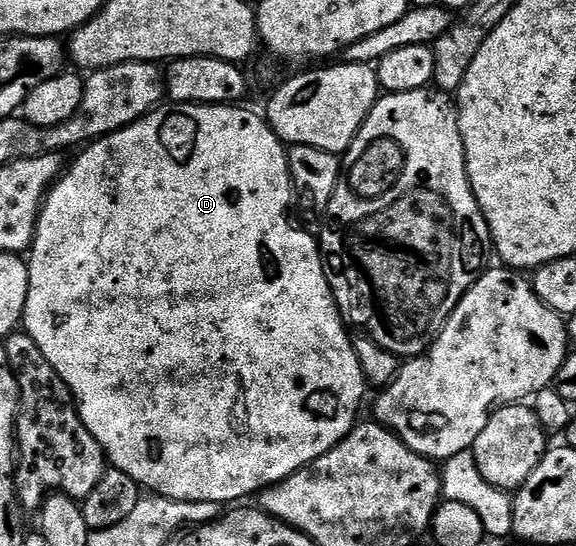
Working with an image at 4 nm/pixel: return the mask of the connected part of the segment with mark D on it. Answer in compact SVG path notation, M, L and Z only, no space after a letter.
M167 102L167 103L166 103L166 104L165 104L165 105L159 105L159 106L157 106L157 107L155 107L155 108L154 108L154 110L152 110L152 111L149 111L149 113L148 113L148 114L146 114L146 115L145 115L145 117L144 117L144 118L143 118L143 119L138 119L138 120L136 120L136 121L135 121L135 122L134 122L134 123L133 123L133 124L132 124L132 125L128 125L128 126L127 126L127 127L125 127L125 128L124 128L124 129L120 129L120 130L119 130L119 131L114 131L114 132L113 132L113 133L111 133L111 135L104 135L104 136L102 136L102 138L101 138L101 139L95 139L95 140L94 140L94 142L92 142L92 143L88 143L88 144L85 144L85 146L83 146L83 147L82 147L82 148L81 148L81 150L79 150L79 151L78 151L78 152L77 152L77 154L75 154L75 155L78 155L78 154L79 154L79 155L78 155L78 156L76 156L76 157L75 157L75 159L74 159L74 160L72 160L72 161L71 161L71 163L70 163L70 160L69 160L69 163L68 163L68 166L67 166L67 167L66 167L66 168L65 168L65 170L63 170L63 171L62 171L62 173L61 173L61 174L60 174L60 175L59 175L59 176L58 176L58 178L57 178L57 179L55 179L55 180L54 180L54 182L53 182L53 184L52 184L52 186L51 186L51 188L50 188L50 190L49 190L49 191L47 191L47 192L46 192L46 197L45 197L45 200L44 200L44 202L43 202L43 205L42 205L42 209L41 209L41 211L39 211L39 213L38 213L38 227L37 227L37 228L36 228L36 229L35 229L35 230L34 230L34 241L33 241L33 244L32 244L32 246L31 246L31 248L30 248L30 250L29 250L29 252L28 252L28 262L29 262L29 264L30 264L30 284L29 284L29 285L28 285L28 301L27 301L27 302L26 302L26 313L25 313L25 316L24 316L24 330L25 330L25 332L26 332L26 334L28 334L28 335L30 335L30 336L31 336L31 337L32 337L32 341L36 341L36 345L40 345L40 353L44 353L44 357L45 357L45 358L46 358L46 360L47 360L47 361L48 361L48 365L52 365L52 369L53 369L53 370L54 370L54 371L55 371L55 373L57 373L57 374L58 374L58 376L59 376L59 377L60 377L60 378L61 378L61 379L62 379L62 380L63 380L63 381L64 381L64 385L65 385L65 386L66 386L66 388L68 388L68 389L69 389L69 391L70 391L70 397L71 397L71 399L73 399L73 401L74 401L74 406L75 406L75 407L77 407L77 409L78 409L78 416L79 416L79 417L81 417L81 419L82 419L82 420L83 420L83 421L84 421L84 425L85 425L85 426L86 426L86 428L87 428L87 429L88 429L88 433L92 433L92 437L96 437L96 441L97 441L97 442L98 442L98 444L99 444L99 445L100 445L100 446L102 446L102 449L103 449L103 451L105 451L105 452L106 452L106 458L107 458L107 460L108 460L108 463L109 463L109 466L110 466L110 467L115 467L115 468L116 468L116 469L120 469L120 470L121 470L121 471L123 471L123 472L124 472L124 473L128 473L128 477L132 477L132 481L136 481L136 482L137 482L137 483L138 483L138 485L139 485L139 487L141 487L141 488L143 488L143 489L145 489L145 490L146 490L146 491L147 491L147 492L150 492L150 493L153 493L153 494L156 494L156 495L162 495L162 496L163 496L163 497L165 497L165 499L175 499L175 500L176 500L176 501L188 501L188 502L189 502L189 503L195 503L195 502L196 502L196 501L204 501L204 502L205 502L205 503L216 503L216 504L219 504L219 505L225 505L225 503L230 503L230 504L226 504L226 505L234 505L234 504L237 504L237 503L238 503L238 502L239 502L239 501L246 501L246 500L249 500L249 499L246 499L246 498L248 498L248 497L249 497L249 495L251 495L251 497L254 497L254 496L257 496L257 495L258 495L258 494L259 494L259 493L261 493L261 491L263 491L263 490L264 490L264 488L266 488L266 487L273 487L273 486L274 486L274 484L276 484L276 483L282 483L282 482L284 482L284 481L285 481L285 480L286 480L286 478L288 478L288 477L289 477L289 476L290 476L290 475L291 475L291 474L292 474L292 473L296 473L296 472L297 472L297 471L298 471L298 470L300 470L300 469L301 469L301 468L302 468L302 467L307 467L307 465L308 465L308 464L310 464L310 463L311 463L311 462L312 462L312 461L316 461L316 460L317 460L317 459L319 459L319 458L320 458L320 457L321 457L321 456L322 456L322 455L323 455L323 454L324 454L324 453L328 453L328 452L329 452L329 451L331 451L331 450L332 450L332 449L333 449L333 448L334 448L334 447L335 447L335 445L337 445L337 444L338 444L338 442L339 442L339 441L340 441L340 440L341 440L341 439L342 439L342 438L343 438L343 437L344 437L344 436L345 436L345 435L346 435L346 434L348 434L348 432L350 432L350 431L351 431L351 430L352 430L352 429L353 429L353 427L354 427L354 426L355 426L355 425L356 425L356 424L357 424L357 423L358 423L358 422L359 422L359 419L360 419L360 416L358 416L358 410L360 410L360 409L361 409L361 407L362 407L362 398L364 398L364 397L365 397L365 395L366 395L366 394L368 394L368 388L367 388L367 386L366 386L366 378L365 378L365 377L364 377L364 373L363 373L363 372L362 372L362 370L361 370L361 369L360 369L360 361L356 361L356 353L355 353L355 352L354 352L354 339L353 339L353 338L352 338L352 335L349 335L349 333L348 333L348 332L346 332L346 327L345 327L345 325L344 325L344 324L342 324L342 322L344 322L344 316L343 316L343 314L342 314L342 312L341 312L341 311L339 311L339 310L338 310L338 303L337 303L337 302L336 302L336 300L334 300L334 291L333 291L333 290L332 290L332 288L330 288L330 282L329 282L329 281L328 281L328 277L327 277L327 276L326 276L326 270L325 270L325 269L324 269L324 265L323 265L323 264L322 264L322 252L321 252L321 250L320 250L320 243L319 243L319 240L318 240L318 239L317 239L317 238L315 238L315 236L314 236L314 239L313 239L313 237L312 237L312 236L310 236L310 235L309 235L309 233L308 233L308 232L306 232L306 231L301 231L301 229L300 229L300 228L298 228L298 227L293 227L293 225L292 225L292 224L290 224L290 211L291 211L291 207L292 207L292 192L291 192L291 189L290 189L290 174L289 174L289 173L288 173L288 157L287 157L287 156L286 156L286 152L287 152L287 150L288 150L288 147L287 147L287 144L285 144L285 143L283 143L283 142L282 142L282 138L280 138L280 137L279 137L279 136L278 136L278 134L276 134L276 133L275 133L275 132L274 132L274 130L273 130L273 129L272 129L272 128L271 128L271 127L270 127L270 124L269 124L269 123L267 123L267 122L266 122L266 120L265 120L265 118L263 118L263 116L262 116L262 115L261 115L261 114L259 114L259 112L258 112L258 115L257 115L257 113L256 113L256 112L254 112L254 111L245 111L245 109L244 109L244 108L245 108L245 106L242 106L242 105L223 105L223 104L221 104L221 103L171 103L171 102Z

